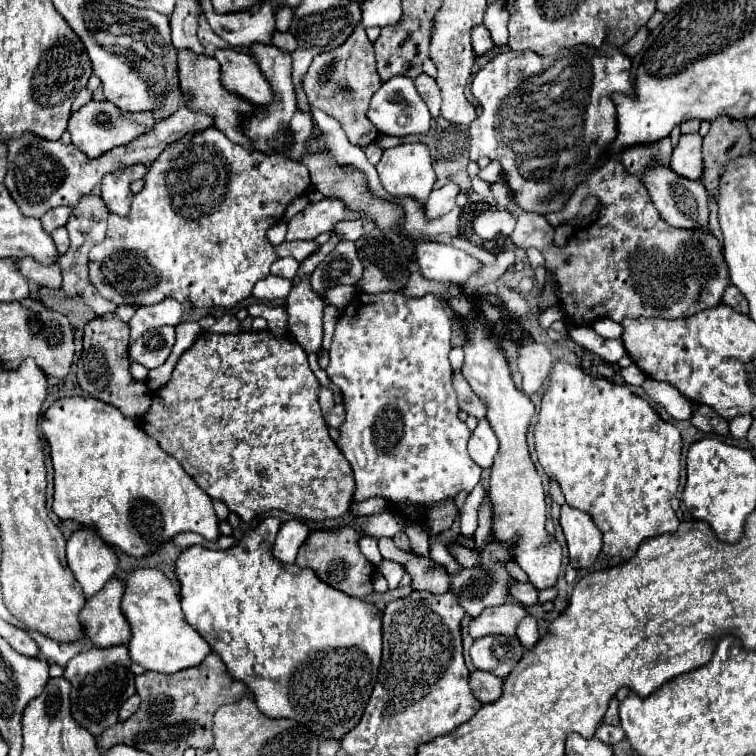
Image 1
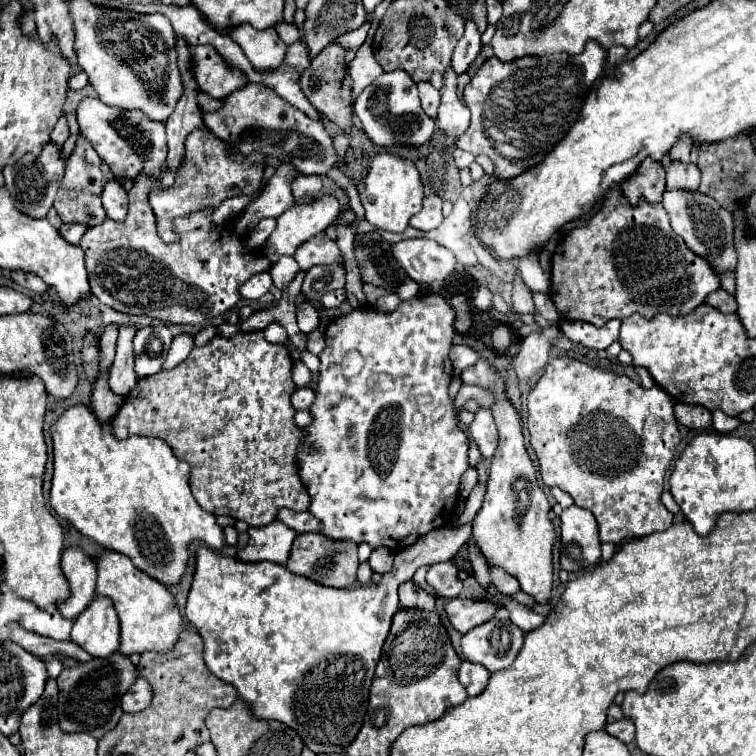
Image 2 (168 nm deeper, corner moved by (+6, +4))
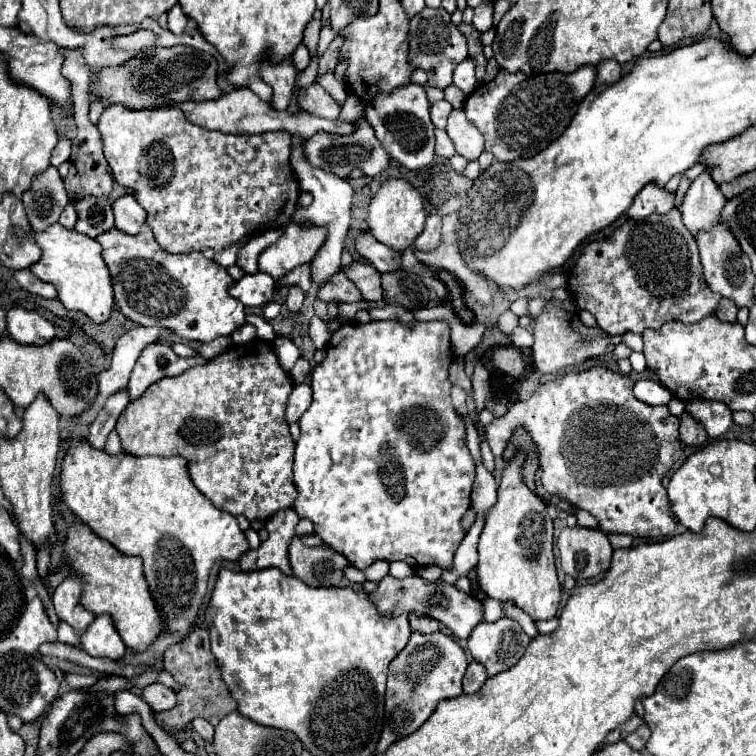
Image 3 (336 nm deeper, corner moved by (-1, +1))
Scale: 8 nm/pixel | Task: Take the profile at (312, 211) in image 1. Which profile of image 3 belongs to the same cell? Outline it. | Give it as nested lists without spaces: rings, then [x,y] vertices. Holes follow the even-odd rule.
[[[287,223],[283,227],[283,235],[259,255],[259,271],[277,281],[293,267],[311,263],[323,241],[325,225]]]

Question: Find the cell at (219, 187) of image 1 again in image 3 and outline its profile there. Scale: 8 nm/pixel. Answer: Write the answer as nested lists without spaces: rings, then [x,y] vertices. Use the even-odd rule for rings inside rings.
[[[145,223],[145,229],[137,235],[127,235],[121,233],[119,229],[109,229],[97,237],[101,243],[103,251],[101,257],[113,277],[113,293],[117,301],[117,311],[121,311],[127,319],[131,319],[137,325],[159,325],[175,331],[181,339],[187,341],[203,341],[209,343],[215,337],[221,335],[231,335],[237,327],[245,323],[245,307],[241,301],[229,297],[229,287],[235,283],[227,269],[217,265],[213,259],[205,259],[203,253],[193,251],[193,253],[183,253],[183,255],[173,255],[163,251],[149,225]]]

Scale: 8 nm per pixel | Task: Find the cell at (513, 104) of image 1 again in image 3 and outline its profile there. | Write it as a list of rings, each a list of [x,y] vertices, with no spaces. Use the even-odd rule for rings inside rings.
[[[579,67],[573,73],[551,71],[539,75],[525,75],[523,71],[509,73],[499,69],[491,83],[477,87],[467,97],[465,113],[467,119],[483,133],[485,151],[493,153],[497,161],[509,163],[533,157],[567,129],[579,109],[579,103],[593,89],[595,77],[595,67]]]

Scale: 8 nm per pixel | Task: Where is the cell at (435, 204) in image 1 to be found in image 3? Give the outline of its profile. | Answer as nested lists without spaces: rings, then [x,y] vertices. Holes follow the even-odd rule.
[[[431,213],[425,221],[425,229],[417,235],[415,247],[423,249],[423,251],[435,249],[441,241],[441,225],[443,225],[443,217],[439,213]]]

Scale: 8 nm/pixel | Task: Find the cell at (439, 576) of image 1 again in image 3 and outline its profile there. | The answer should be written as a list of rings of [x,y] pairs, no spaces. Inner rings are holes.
[[[409,617],[411,629],[421,631],[421,633],[433,633],[439,629],[439,623],[433,621],[433,617]]]

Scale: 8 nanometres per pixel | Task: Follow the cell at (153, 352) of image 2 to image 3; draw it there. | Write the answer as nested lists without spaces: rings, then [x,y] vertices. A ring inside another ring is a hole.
[[[163,341],[149,343],[141,351],[141,357],[137,359],[137,365],[131,373],[129,395],[131,395],[131,399],[137,399],[151,383],[155,383],[163,377],[179,375],[185,369],[189,369],[193,365],[201,365],[201,363],[205,363],[203,357],[193,357],[193,359],[179,357],[169,343],[163,343]]]

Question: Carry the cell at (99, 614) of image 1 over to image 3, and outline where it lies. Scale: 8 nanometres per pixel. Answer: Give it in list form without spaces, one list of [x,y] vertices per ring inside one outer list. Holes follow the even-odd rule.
[[[97,615],[93,619],[93,623],[81,635],[81,647],[91,657],[109,657],[109,659],[123,657],[127,649],[109,615]]]

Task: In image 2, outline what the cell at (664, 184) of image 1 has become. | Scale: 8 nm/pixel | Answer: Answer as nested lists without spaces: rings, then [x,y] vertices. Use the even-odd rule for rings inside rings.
[[[670,192],[662,196],[662,206],[670,214],[670,224],[678,236],[686,242],[686,246],[706,258],[706,262],[712,266],[712,270],[722,278],[726,272],[732,272],[738,264],[736,250],[734,250],[734,216],[730,210],[722,208],[716,200],[694,192],[694,194],[682,194],[682,192]]]

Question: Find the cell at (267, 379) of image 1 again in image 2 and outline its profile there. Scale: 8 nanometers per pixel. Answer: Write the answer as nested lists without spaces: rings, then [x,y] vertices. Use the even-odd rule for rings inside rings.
[[[238,332],[236,336],[232,338],[224,338],[224,336],[216,336],[214,340],[210,340],[206,346],[202,348],[194,348],[190,352],[190,356],[178,364],[176,368],[172,370],[162,370],[154,376],[146,376],[146,378],[140,378],[138,384],[130,390],[130,394],[126,396],[124,404],[120,406],[120,410],[116,412],[116,416],[112,418],[112,434],[120,440],[132,436],[132,434],[142,434],[142,436],[154,436],[154,438],[162,438],[176,454],[176,458],[180,460],[186,460],[190,464],[190,488],[192,488],[192,494],[194,498],[198,500],[198,504],[212,512],[212,514],[226,514],[226,516],[232,516],[236,520],[244,520],[248,522],[248,526],[266,526],[270,522],[274,522],[278,518],[278,510],[280,508],[288,508],[288,510],[294,510],[294,512],[304,512],[308,510],[308,504],[310,504],[310,496],[306,496],[306,490],[302,486],[302,480],[298,478],[298,468],[296,468],[296,446],[302,438],[302,428],[298,428],[294,424],[294,408],[290,406],[290,394],[292,390],[296,388],[296,384],[292,382],[292,358],[290,358],[290,352],[286,350],[286,346],[282,344],[272,344],[264,338],[262,332]]]

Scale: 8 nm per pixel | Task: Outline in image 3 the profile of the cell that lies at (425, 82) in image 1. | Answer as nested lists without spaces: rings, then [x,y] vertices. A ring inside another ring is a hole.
[[[441,99],[441,101],[437,101],[437,103],[431,105],[431,119],[433,119],[433,123],[435,123],[437,129],[443,129],[447,125],[447,117],[449,117],[451,109],[453,109],[451,103],[445,101],[445,99]]]

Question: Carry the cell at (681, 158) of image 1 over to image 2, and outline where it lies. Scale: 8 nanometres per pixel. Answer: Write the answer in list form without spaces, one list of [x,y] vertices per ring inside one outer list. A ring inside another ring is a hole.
[[[672,162],[666,170],[666,188],[668,190],[688,190],[696,192],[700,186],[700,170],[696,164]]]

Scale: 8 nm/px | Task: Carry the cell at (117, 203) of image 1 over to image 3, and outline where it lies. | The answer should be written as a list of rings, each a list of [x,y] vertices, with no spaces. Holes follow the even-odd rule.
[[[123,195],[113,201],[113,215],[115,215],[115,227],[123,233],[135,235],[139,233],[141,225],[145,223],[145,209],[137,203],[133,195]]]

